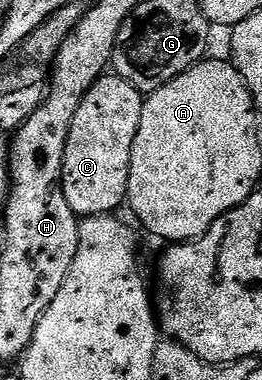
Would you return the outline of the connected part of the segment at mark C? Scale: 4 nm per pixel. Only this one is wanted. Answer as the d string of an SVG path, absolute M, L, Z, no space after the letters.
M114 73L103 74L85 93L73 117L63 158L63 192L65 201L69 201L69 209L73 209L75 215L109 215L118 212L119 206L124 206L129 185L133 141L137 137L137 125L141 125L144 98L144 92L137 90L129 81Z

